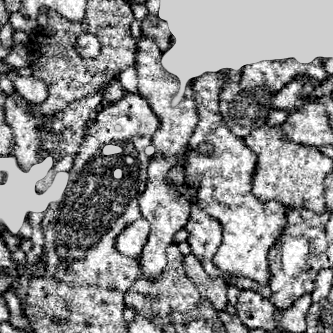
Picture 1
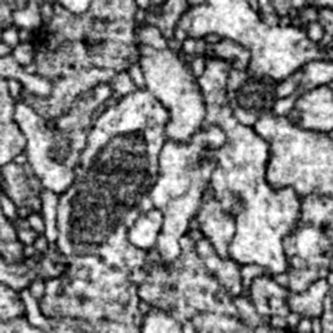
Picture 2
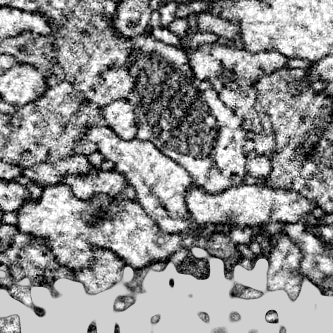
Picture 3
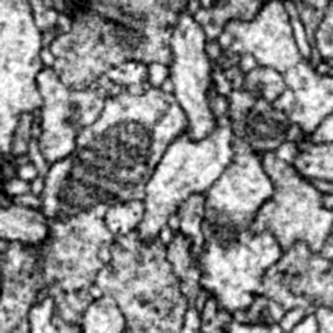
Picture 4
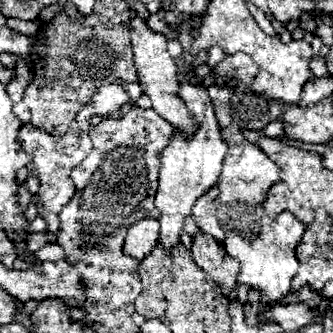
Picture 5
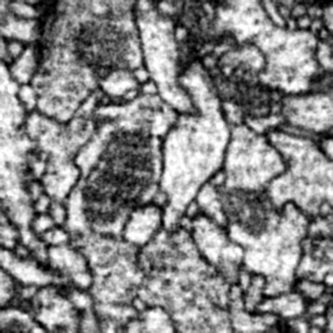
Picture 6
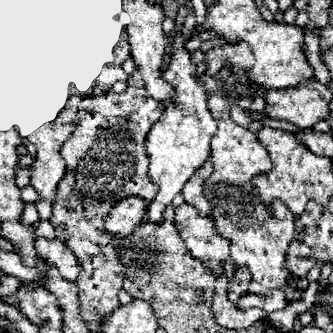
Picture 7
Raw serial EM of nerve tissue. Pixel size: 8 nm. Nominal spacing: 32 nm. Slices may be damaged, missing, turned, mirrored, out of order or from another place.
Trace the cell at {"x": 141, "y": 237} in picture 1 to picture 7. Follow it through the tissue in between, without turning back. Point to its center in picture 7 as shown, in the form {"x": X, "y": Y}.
{"x": 128, "y": 214}

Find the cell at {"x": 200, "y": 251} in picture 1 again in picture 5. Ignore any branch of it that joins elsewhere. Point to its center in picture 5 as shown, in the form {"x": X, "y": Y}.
{"x": 204, "y": 212}

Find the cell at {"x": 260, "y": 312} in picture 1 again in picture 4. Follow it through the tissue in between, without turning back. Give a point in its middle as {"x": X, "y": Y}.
{"x": 216, "y": 323}

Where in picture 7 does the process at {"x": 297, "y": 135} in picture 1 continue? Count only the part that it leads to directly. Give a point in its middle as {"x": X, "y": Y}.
{"x": 303, "y": 106}

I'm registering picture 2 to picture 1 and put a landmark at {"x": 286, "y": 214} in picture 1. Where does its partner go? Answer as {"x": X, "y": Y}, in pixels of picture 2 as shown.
{"x": 299, "y": 199}

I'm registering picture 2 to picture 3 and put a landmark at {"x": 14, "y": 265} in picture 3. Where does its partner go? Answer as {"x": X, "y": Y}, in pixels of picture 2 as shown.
{"x": 323, "y": 259}

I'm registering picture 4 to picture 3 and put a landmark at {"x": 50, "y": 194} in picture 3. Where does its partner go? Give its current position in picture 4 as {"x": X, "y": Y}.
{"x": 210, "y": 278}

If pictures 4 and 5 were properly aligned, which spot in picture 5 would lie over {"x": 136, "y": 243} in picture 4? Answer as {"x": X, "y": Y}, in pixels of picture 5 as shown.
{"x": 163, "y": 260}

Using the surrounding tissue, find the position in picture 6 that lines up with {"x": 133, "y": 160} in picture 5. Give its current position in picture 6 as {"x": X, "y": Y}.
{"x": 139, "y": 146}

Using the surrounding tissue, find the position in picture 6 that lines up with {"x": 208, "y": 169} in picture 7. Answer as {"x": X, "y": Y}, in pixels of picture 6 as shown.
{"x": 221, "y": 175}

